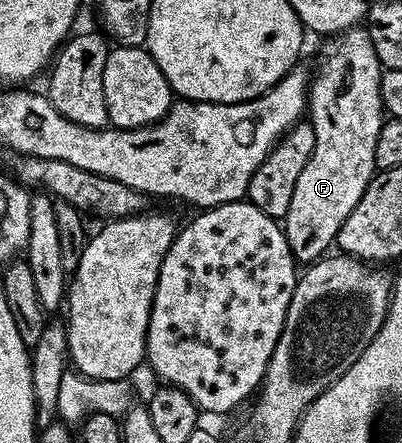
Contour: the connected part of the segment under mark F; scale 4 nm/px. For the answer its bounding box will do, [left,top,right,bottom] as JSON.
[281,26,385,266]

